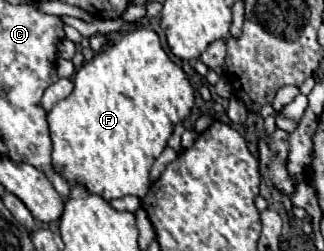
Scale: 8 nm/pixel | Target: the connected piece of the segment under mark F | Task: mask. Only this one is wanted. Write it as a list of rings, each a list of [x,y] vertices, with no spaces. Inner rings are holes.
[[[152,28],[126,32],[114,46],[96,54],[74,74],[74,90],[48,112],[50,136],[54,144],[52,162],[68,182],[80,182],[104,200],[124,196],[144,198],[150,190],[148,172],[154,160],[166,148],[174,126],[184,122],[194,106],[194,88],[186,72],[164,52],[158,34]]]

